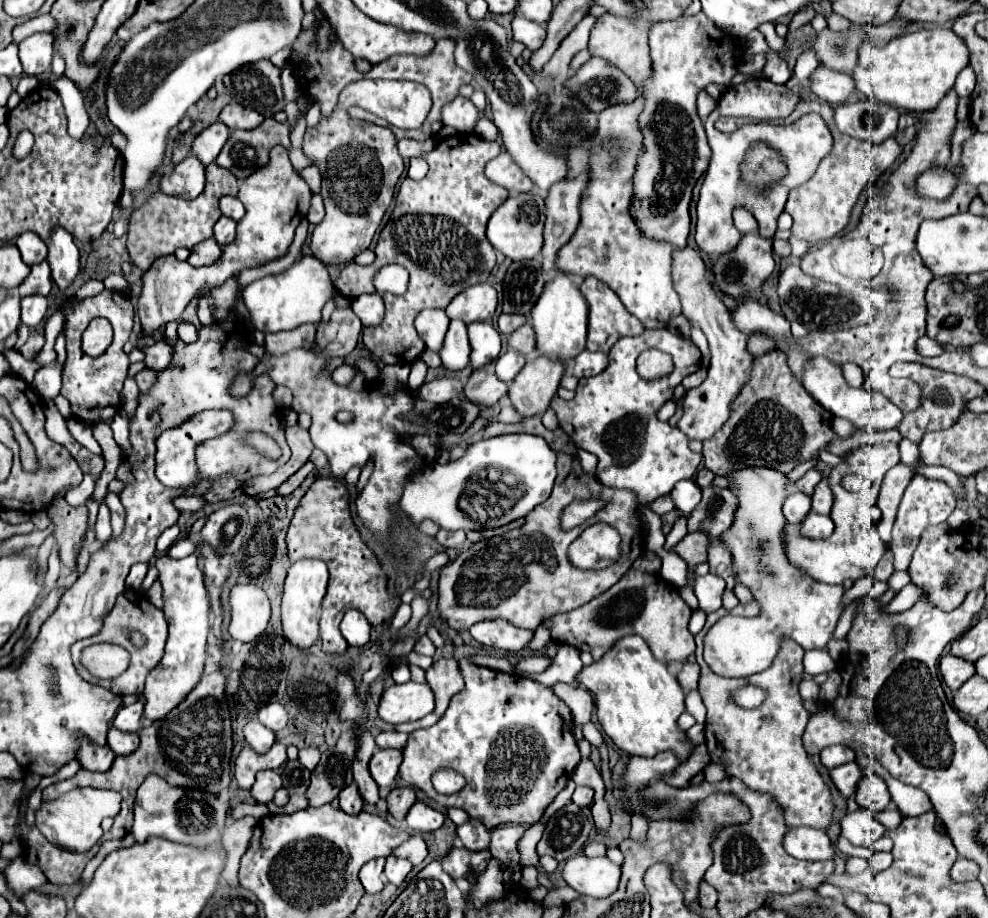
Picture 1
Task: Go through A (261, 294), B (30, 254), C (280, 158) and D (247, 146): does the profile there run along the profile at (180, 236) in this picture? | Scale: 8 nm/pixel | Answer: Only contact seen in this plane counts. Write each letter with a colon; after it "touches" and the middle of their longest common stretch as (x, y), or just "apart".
A: apart
B: apart
C: touches (158, 258)
D: touches (228, 170)

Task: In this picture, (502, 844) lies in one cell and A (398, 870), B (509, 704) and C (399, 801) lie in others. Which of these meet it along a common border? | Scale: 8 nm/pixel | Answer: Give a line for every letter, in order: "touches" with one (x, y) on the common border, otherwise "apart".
A: apart
B: touches (510, 823)
C: apart

